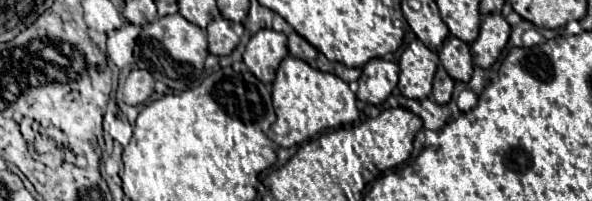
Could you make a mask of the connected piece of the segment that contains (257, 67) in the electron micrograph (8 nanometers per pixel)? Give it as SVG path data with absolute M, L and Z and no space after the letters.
M261 29L247 43L243 61L247 69L257 79L261 79L261 83L273 83L277 67L281 65L281 59L285 59L285 55L289 55L287 37L273 29Z

